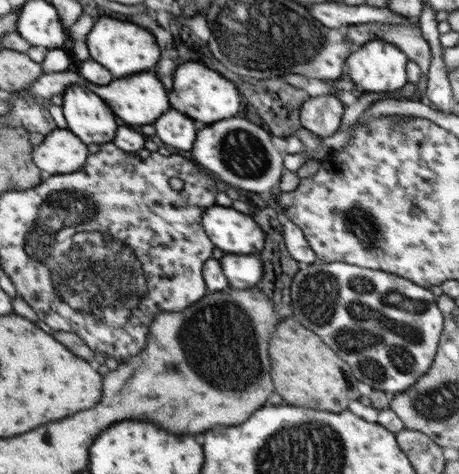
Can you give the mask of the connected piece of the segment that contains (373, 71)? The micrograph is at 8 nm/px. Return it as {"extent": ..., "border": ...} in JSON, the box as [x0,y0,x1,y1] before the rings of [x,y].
{"extent":[346,39,409,92],"border":[[[375,39],[356,47],[347,56],[346,62],[349,66],[349,77],[363,92],[391,92],[396,89],[401,90],[408,83],[406,65],[409,63],[409,58],[397,46],[387,41]]]}

